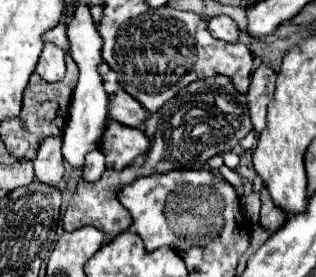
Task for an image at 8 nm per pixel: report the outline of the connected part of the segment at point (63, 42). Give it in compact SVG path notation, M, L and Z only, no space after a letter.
M60 22L56 28L48 30L42 38L44 38L44 42L52 42L52 44L56 44L56 46L60 46L60 48L68 48L68 40L66 40L66 24L64 24L64 22Z

